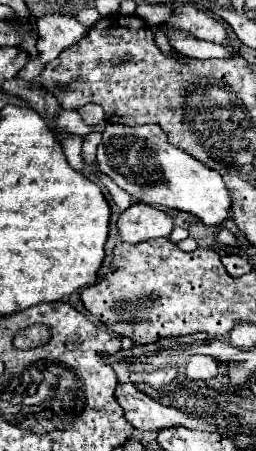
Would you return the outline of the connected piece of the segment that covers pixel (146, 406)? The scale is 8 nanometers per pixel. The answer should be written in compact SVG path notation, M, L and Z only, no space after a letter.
M118 383L116 385L116 401L124 407L126 419L142 431L158 431L170 425L186 425L190 429L202 429L202 431L214 431L220 429L204 419L186 419L182 417L182 411L164 407L140 389L136 389L134 383Z

